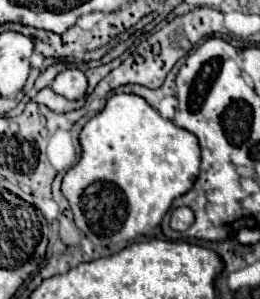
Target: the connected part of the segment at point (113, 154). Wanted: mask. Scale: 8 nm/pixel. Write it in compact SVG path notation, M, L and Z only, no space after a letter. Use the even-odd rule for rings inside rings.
M113 95L105 109L85 123L79 141L83 155L63 177L61 191L73 209L75 225L95 247L109 247L111 243L125 243L135 237L149 235L161 223L173 199L187 193L199 175L201 153L197 137L187 129L177 127L173 121L163 119L145 99L137 95Z

